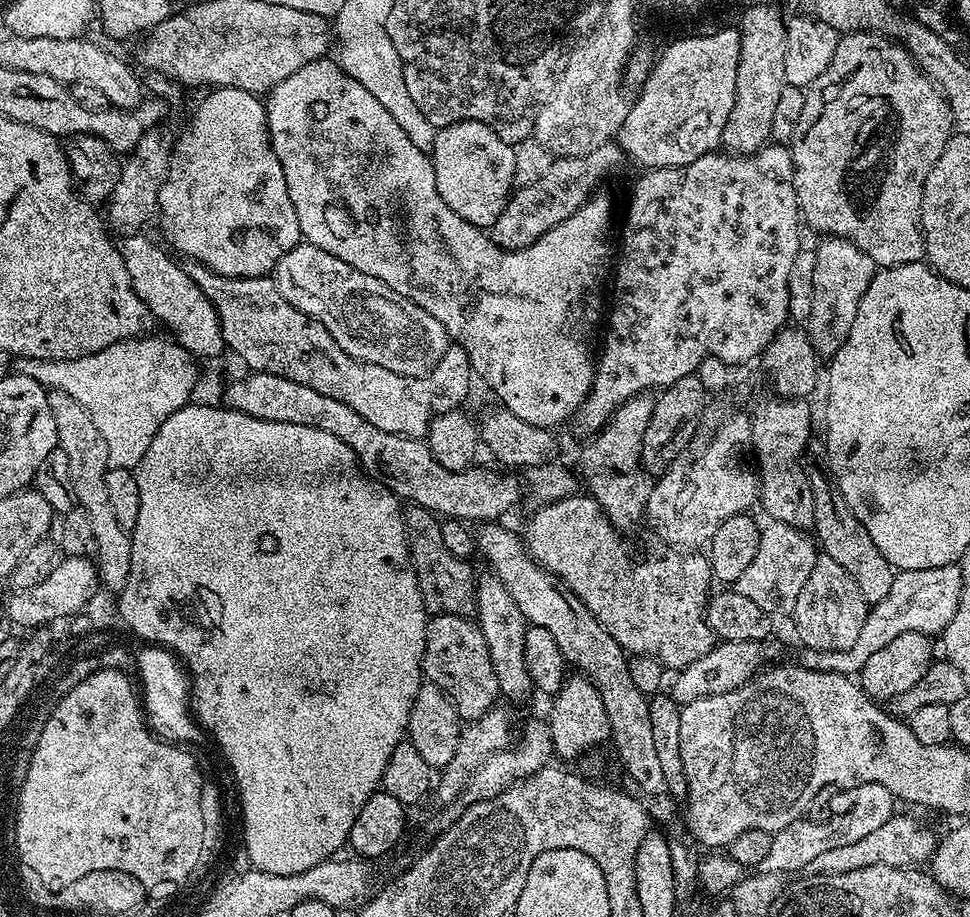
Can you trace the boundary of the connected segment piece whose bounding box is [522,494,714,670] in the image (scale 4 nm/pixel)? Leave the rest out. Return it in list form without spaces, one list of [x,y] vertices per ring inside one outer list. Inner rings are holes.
[[[587,494],[565,496],[563,500],[544,502],[539,507],[540,509],[529,518],[524,532],[522,531],[522,539],[528,555],[537,564],[541,564],[547,572],[559,578],[568,588],[569,593],[585,604],[590,610],[590,614],[594,614],[598,618],[598,622],[604,627],[606,634],[610,634],[614,638],[614,642],[618,642],[618,646],[622,646],[625,652],[634,656],[654,658],[665,670],[679,670],[690,666],[690,662],[698,662],[698,658],[702,658],[702,654],[706,654],[711,650],[714,646],[714,635],[710,630],[710,626],[704,620],[704,609],[708,602],[710,589],[713,587],[711,584],[714,584],[714,577],[712,567],[708,564],[707,555],[696,550],[677,550],[675,547],[665,544],[659,538],[652,538],[649,544],[628,544],[625,548],[616,548],[617,531],[612,527],[612,523],[608,521],[604,511],[601,510],[600,503]]]

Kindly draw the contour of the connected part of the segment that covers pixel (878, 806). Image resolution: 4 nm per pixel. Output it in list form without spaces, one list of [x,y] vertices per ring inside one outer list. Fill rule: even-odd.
[[[860,784],[851,796],[852,805],[829,820],[801,818],[783,828],[781,832],[775,833],[770,842],[770,854],[766,854],[762,865],[763,871],[803,873],[812,865],[814,858],[818,858],[818,854],[826,854],[826,850],[834,850],[834,846],[850,846],[859,842],[861,838],[866,838],[866,834],[878,830],[878,826],[882,826],[894,814],[894,798],[890,790],[886,790],[881,784]]]

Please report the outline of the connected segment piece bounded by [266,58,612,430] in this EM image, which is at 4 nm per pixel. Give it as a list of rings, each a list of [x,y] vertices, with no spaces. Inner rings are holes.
[[[323,58],[303,64],[298,70],[294,70],[288,78],[282,78],[282,82],[275,84],[271,92],[266,96],[266,115],[268,118],[268,140],[272,144],[274,154],[278,162],[282,162],[282,174],[286,174],[286,190],[290,194],[290,202],[294,202],[294,214],[298,214],[298,226],[300,235],[305,241],[322,250],[326,254],[334,254],[334,258],[342,258],[346,266],[354,266],[354,270],[362,270],[362,274],[370,274],[370,278],[378,278],[403,296],[409,296],[422,310],[434,314],[438,322],[446,330],[449,341],[460,344],[462,350],[466,350],[468,361],[473,373],[484,379],[484,384],[497,396],[499,403],[510,410],[522,422],[530,422],[530,426],[559,429],[563,420],[568,421],[580,408],[581,402],[588,397],[592,388],[594,375],[594,352],[592,356],[592,339],[596,336],[596,327],[601,327],[600,307],[604,304],[604,275],[609,275],[610,260],[608,264],[608,231],[612,228],[612,204],[604,196],[593,194],[566,222],[558,222],[554,230],[546,230],[530,246],[526,246],[517,252],[505,252],[492,240],[491,235],[483,228],[476,228],[470,222],[458,218],[446,202],[436,192],[436,179],[434,178],[434,166],[432,157],[425,149],[414,146],[410,138],[394,122],[394,117],[386,111],[386,106],[362,86],[350,74],[346,74],[339,63],[332,58]]]

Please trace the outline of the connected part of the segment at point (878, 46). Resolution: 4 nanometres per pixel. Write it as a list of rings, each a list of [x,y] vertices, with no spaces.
[[[849,32],[841,35],[837,42],[837,49],[830,59],[830,64],[822,74],[813,80],[812,84],[804,88],[804,105],[802,115],[798,118],[798,126],[794,126],[794,134],[790,141],[792,153],[792,181],[796,191],[796,201],[800,203],[800,215],[803,223],[808,224],[816,232],[824,232],[825,237],[837,236],[842,240],[849,240],[858,250],[870,254],[880,268],[893,268],[895,264],[918,264],[925,259],[924,236],[920,232],[920,207],[924,183],[938,158],[942,158],[942,150],[946,150],[948,141],[954,135],[952,111],[944,101],[944,96],[926,78],[926,74],[914,62],[914,58],[904,48],[903,44],[893,42],[879,32]]]

